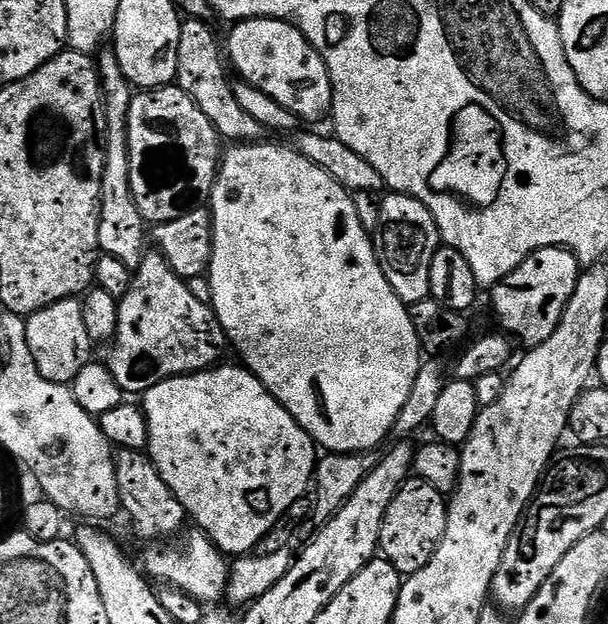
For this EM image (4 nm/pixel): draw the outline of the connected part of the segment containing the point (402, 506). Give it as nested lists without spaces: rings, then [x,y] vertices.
[[[411,478],[400,486],[398,493],[392,498],[392,506],[388,506],[388,514],[384,514],[384,522],[380,530],[378,547],[381,555],[403,577],[420,571],[434,556],[434,551],[444,538],[444,530],[448,522],[446,509],[448,500],[443,493],[437,492],[428,482]]]

